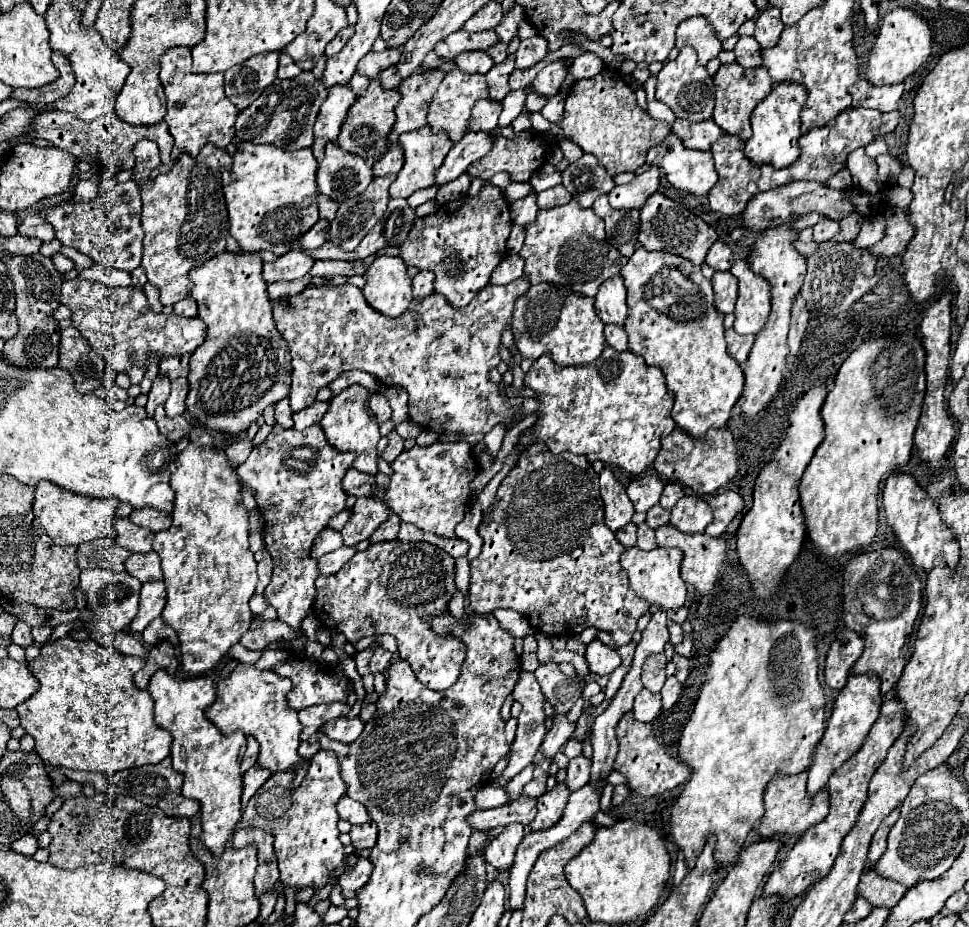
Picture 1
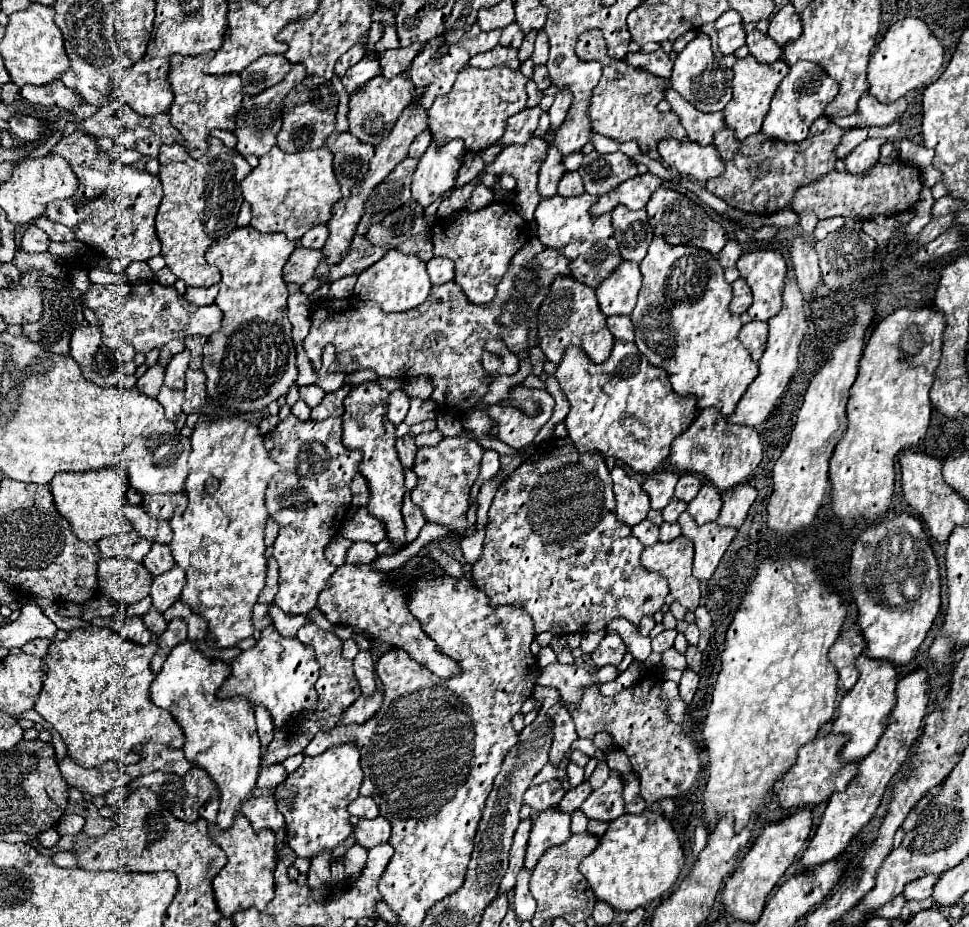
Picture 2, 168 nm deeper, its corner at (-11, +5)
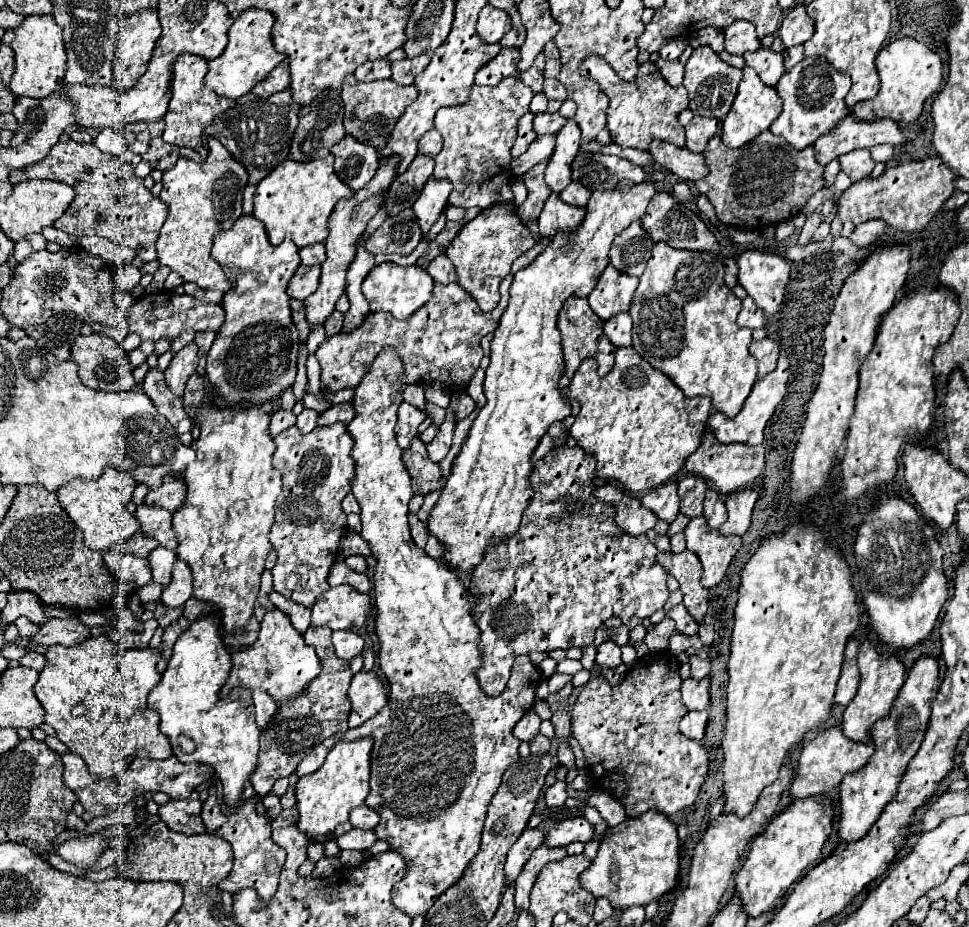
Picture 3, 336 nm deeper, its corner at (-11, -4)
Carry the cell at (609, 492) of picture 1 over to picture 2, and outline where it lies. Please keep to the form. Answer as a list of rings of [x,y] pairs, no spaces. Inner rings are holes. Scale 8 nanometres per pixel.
[[[614,467],[610,471],[614,481],[614,495],[616,495],[616,515],[618,521],[626,525],[638,525],[646,519],[650,511],[650,499],[642,491],[636,479],[630,479],[622,467]]]

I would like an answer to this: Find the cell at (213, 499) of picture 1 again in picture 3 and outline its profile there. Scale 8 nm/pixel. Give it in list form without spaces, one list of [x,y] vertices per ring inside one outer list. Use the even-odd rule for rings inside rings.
[[[200,406],[196,422],[200,426],[200,438],[196,440],[198,450],[195,452],[192,449],[192,460],[195,457],[196,460],[184,472],[188,486],[186,500],[172,518],[172,530],[178,538],[176,554],[192,570],[194,598],[214,606],[224,630],[234,632],[236,628],[246,626],[254,614],[254,602],[260,590],[260,574],[272,548],[268,534],[274,524],[274,500],[282,492],[282,476],[272,466],[274,440],[268,434],[268,412],[258,408],[218,410]]]

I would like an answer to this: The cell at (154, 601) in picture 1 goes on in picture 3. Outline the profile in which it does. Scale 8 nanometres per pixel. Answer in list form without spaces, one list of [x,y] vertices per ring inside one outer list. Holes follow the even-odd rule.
[[[176,560],[174,568],[172,568],[172,580],[162,590],[160,602],[166,604],[168,608],[178,608],[178,606],[184,606],[184,602],[190,596],[192,596],[192,574],[188,572],[186,562]]]

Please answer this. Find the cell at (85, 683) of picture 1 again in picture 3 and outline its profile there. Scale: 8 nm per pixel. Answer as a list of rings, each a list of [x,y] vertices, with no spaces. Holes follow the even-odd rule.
[[[106,636],[88,638],[76,646],[50,646],[46,668],[34,684],[36,698],[46,710],[46,724],[56,730],[70,752],[84,758],[88,770],[98,778],[110,778],[126,770],[128,756],[170,758],[168,736],[158,728],[158,714],[148,710],[146,698],[158,684],[156,662],[160,650],[126,650]]]

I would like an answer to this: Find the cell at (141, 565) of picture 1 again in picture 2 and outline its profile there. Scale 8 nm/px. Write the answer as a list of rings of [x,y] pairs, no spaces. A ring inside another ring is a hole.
[[[154,543],[150,553],[144,557],[144,567],[154,575],[162,575],[166,571],[170,571],[174,567],[174,557],[170,553],[170,545],[162,545],[162,543]]]

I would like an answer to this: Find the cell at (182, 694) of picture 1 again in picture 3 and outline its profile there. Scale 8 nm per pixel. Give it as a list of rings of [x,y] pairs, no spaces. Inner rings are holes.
[[[204,616],[204,618],[190,624],[190,628],[174,644],[172,658],[170,658],[168,668],[162,674],[160,682],[148,694],[148,708],[156,710],[160,714],[160,730],[170,738],[170,744],[172,744],[172,750],[174,750],[176,758],[184,764],[190,764],[190,762],[210,764],[214,768],[216,776],[222,780],[224,804],[236,806],[240,802],[244,782],[250,780],[250,776],[254,774],[254,768],[258,764],[258,746],[260,746],[258,736],[260,736],[260,730],[254,722],[254,706],[250,704],[250,696],[252,696],[250,690],[234,688],[226,698],[218,698],[218,692],[220,692],[222,684],[228,680],[228,672],[232,668],[232,656],[226,650],[222,638],[220,638],[218,626],[220,626],[218,616]],[[180,736],[186,736],[194,742],[194,752],[184,752],[178,744],[174,746],[174,740],[178,740]]]

